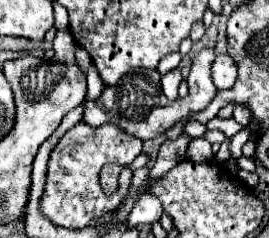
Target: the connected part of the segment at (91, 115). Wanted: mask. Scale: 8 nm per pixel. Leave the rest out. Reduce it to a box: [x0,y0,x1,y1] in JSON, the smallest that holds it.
[84,46,216,140]

